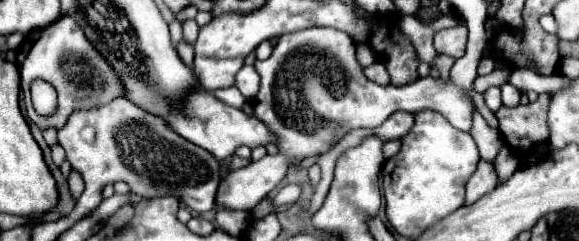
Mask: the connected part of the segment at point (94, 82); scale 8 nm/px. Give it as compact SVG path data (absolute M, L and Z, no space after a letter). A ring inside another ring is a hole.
M60 17L58 23L52 23L50 27L32 33L26 39L26 47L28 47L28 51L22 49L18 53L18 69L20 69L20 77L22 77L22 89L24 89L24 101L26 101L28 117L40 129L46 129L50 125L60 129L72 111L100 107L100 105L122 95L122 87L120 87L118 77L114 75L112 67L90 45L90 41L84 37L82 27L72 17ZM22 55L24 55L24 61L22 61ZM34 79L44 79L44 81L52 83L58 91L58 109L50 117L38 115L32 107L30 83Z

